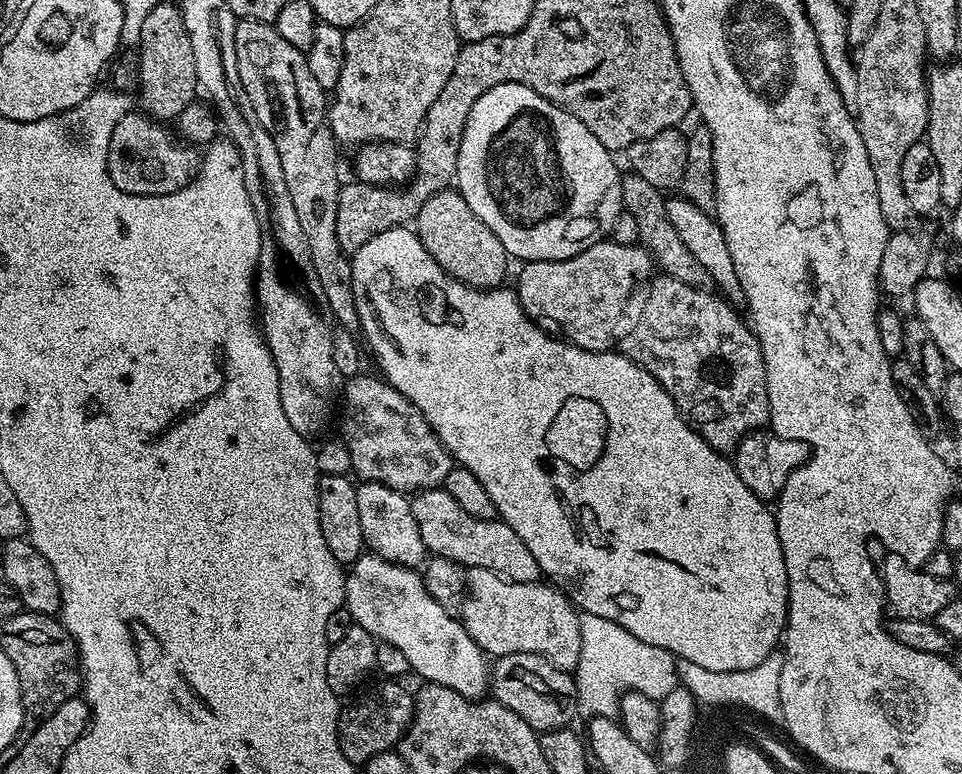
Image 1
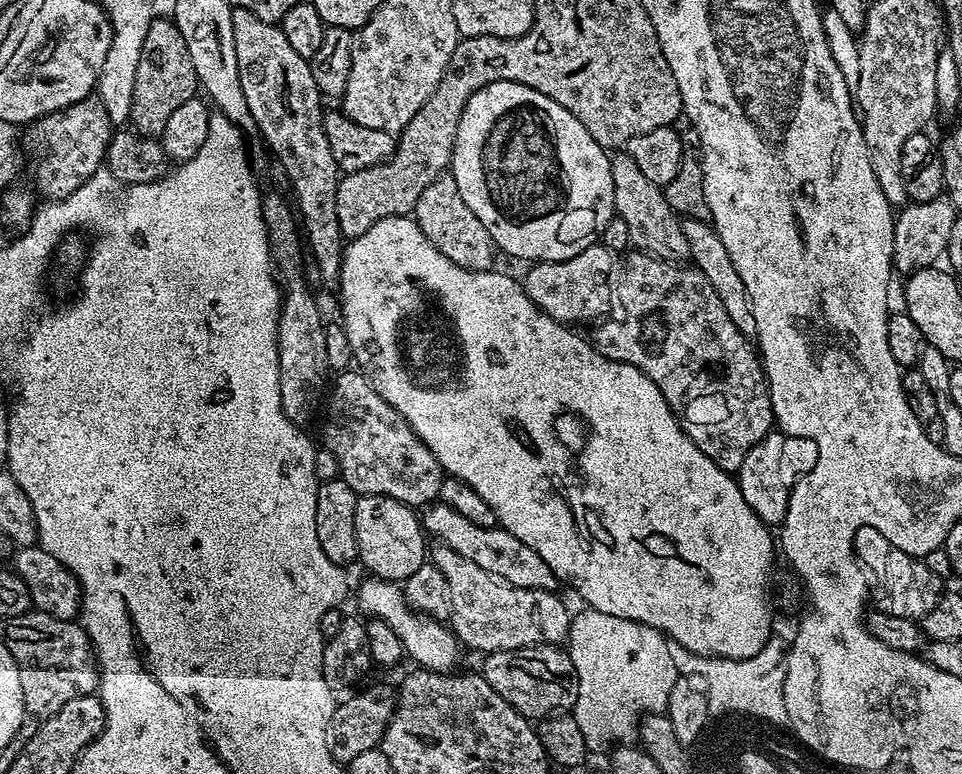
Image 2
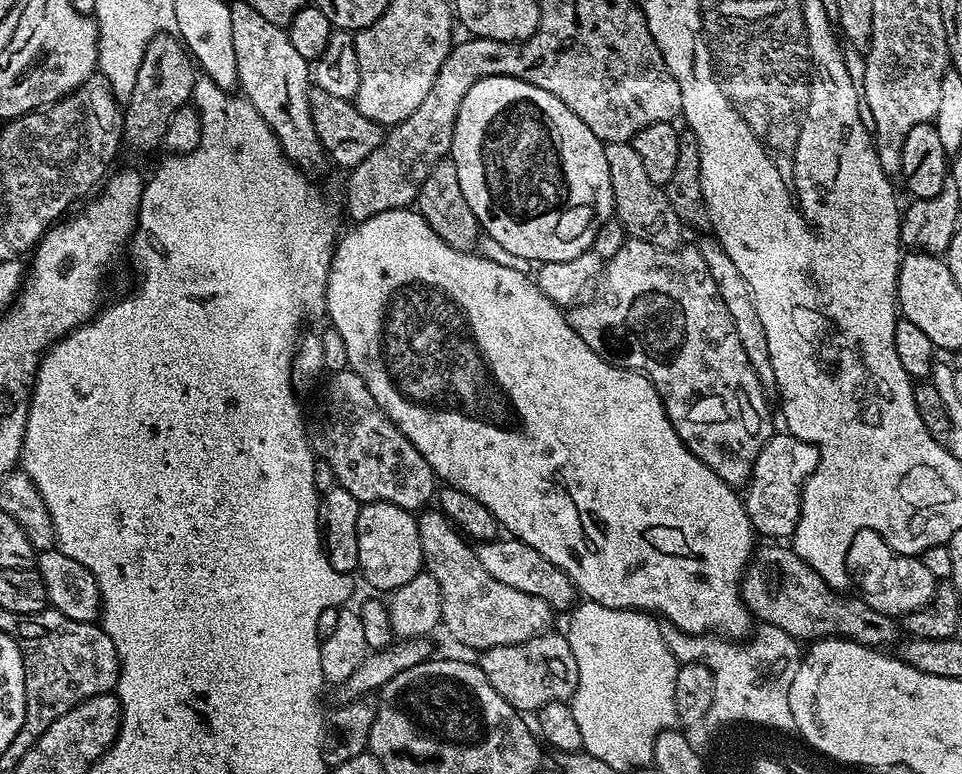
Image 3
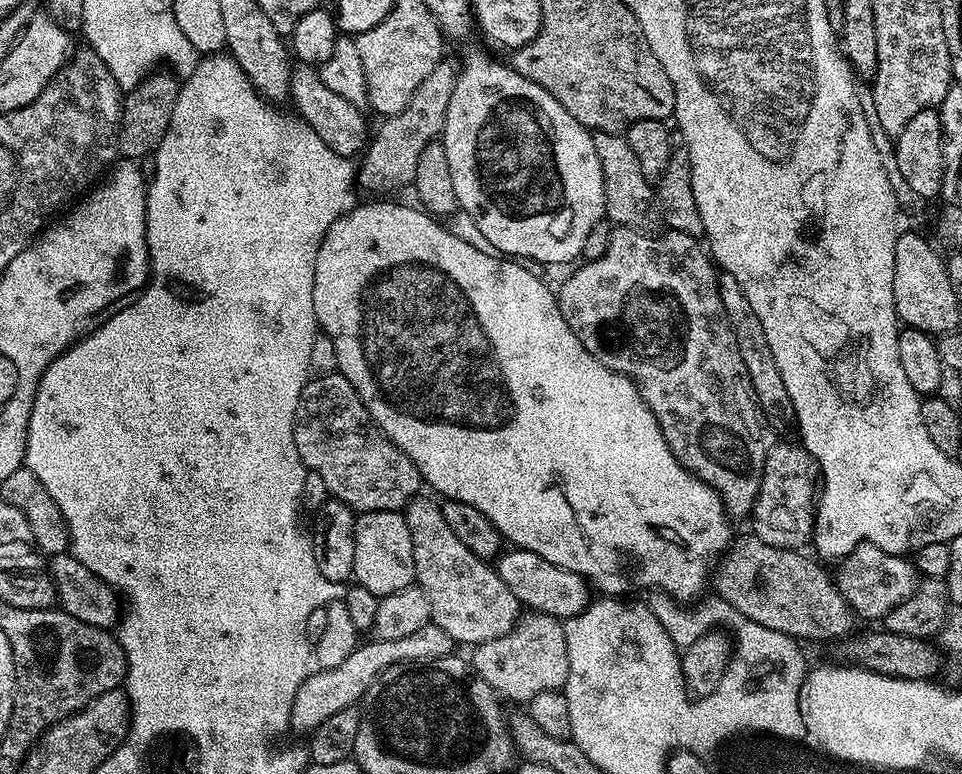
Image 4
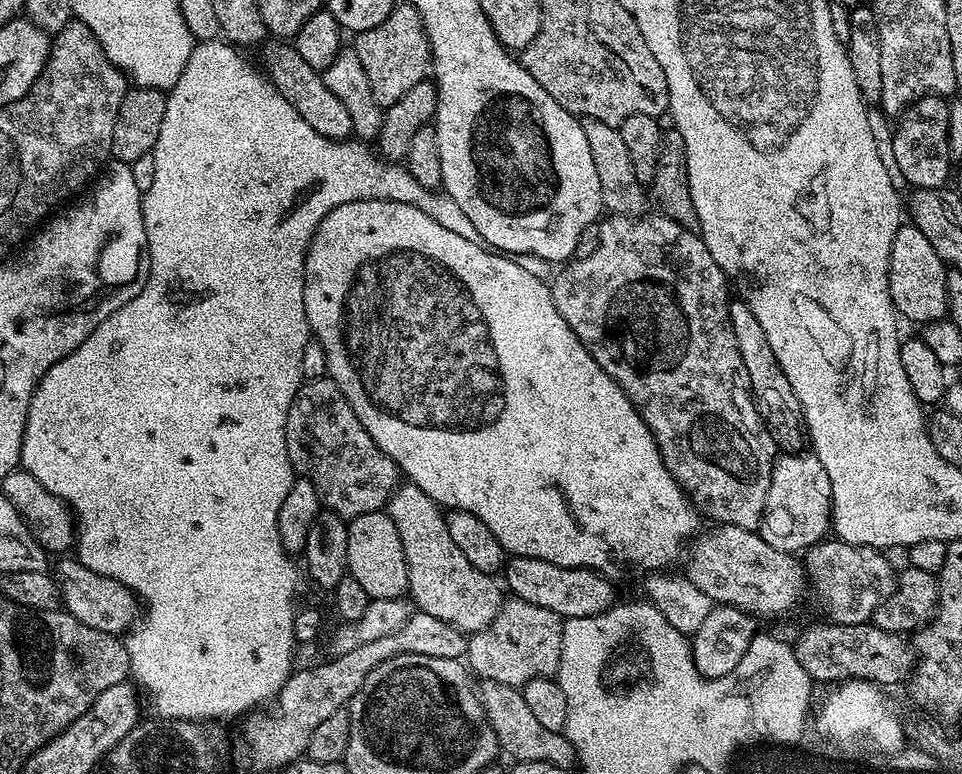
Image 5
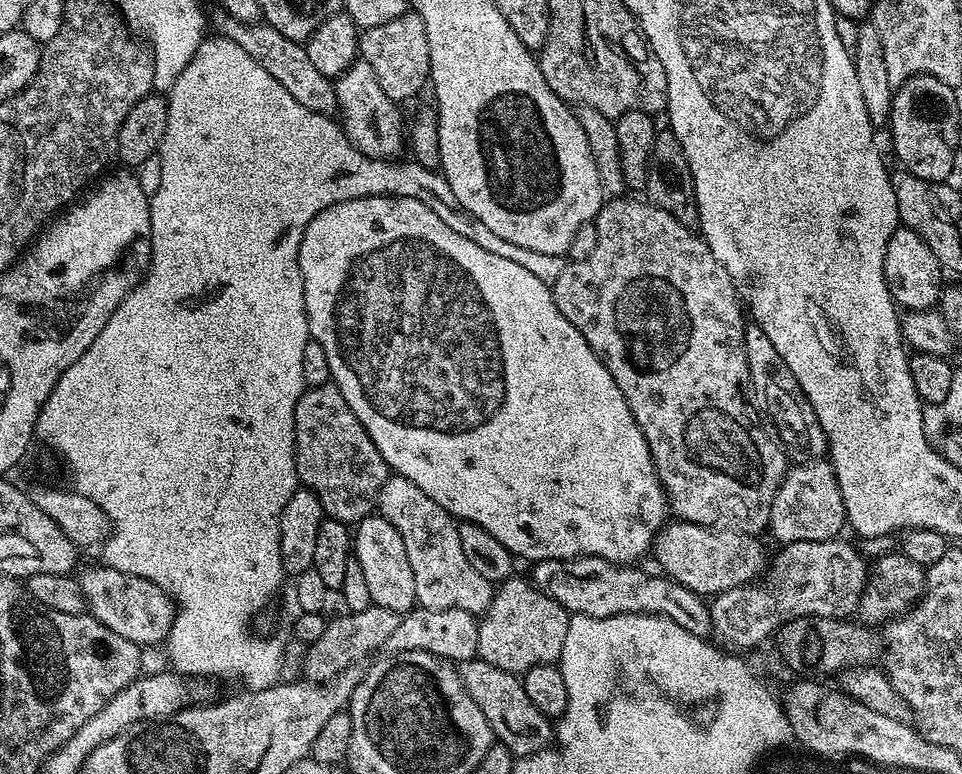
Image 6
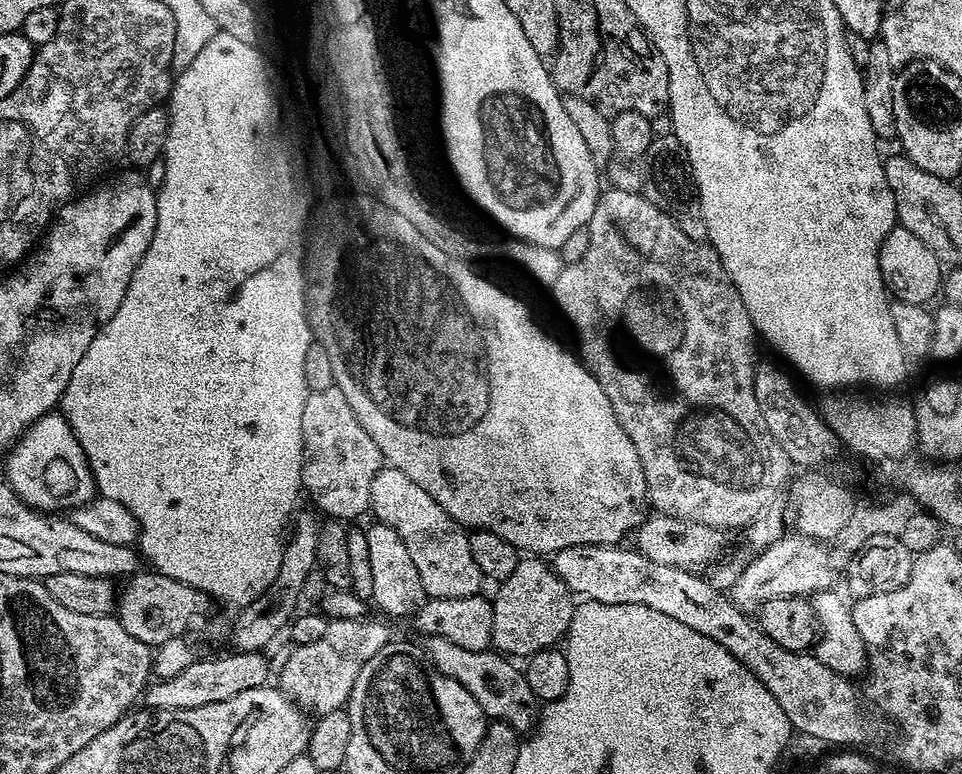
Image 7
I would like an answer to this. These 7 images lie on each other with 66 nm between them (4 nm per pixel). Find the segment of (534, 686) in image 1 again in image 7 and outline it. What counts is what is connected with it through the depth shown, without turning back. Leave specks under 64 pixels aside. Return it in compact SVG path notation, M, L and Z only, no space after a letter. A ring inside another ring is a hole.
M524 558L518 566L514 566L514 574L510 578L499 581L496 597L491 597L492 606L492 643L495 651L509 657L527 658L536 652L559 645L568 635L568 627L574 611L574 597L560 581L558 574L543 559Z

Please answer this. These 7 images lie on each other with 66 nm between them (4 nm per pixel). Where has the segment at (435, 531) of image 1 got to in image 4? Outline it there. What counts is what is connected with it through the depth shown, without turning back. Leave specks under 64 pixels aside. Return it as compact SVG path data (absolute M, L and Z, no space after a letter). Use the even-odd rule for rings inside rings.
M509 547L501 551L494 567L502 582L510 586L510 594L514 594L514 598L518 598L525 609L545 612L563 622L578 615L590 603L588 581L570 570L562 570L562 566L554 566L554 562L546 562L546 558L538 558L538 554L530 550Z

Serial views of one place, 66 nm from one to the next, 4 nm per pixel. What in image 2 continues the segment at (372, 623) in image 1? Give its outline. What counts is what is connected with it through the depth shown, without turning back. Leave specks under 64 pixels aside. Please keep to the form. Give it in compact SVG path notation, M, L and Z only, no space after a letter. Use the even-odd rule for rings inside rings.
M367 578L360 584L360 593L356 600L360 603L360 608L365 612L365 617L380 620L398 638L402 638L402 646L409 657L413 656L417 660L421 669L430 672L450 672L457 667L456 659L462 653L462 645L456 639L456 633L452 631L447 623L439 620L433 620L431 616L424 616L417 612L408 604L404 597L403 587L399 583L391 580L378 580Z

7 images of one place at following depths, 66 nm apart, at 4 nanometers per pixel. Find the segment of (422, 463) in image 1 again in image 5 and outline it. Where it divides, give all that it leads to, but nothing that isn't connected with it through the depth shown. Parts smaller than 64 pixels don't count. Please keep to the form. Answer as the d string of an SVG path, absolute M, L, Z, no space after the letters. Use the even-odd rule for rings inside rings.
M330 378L301 383L286 418L286 446L293 469L314 484L321 505L345 518L381 511L402 480L396 463L370 438Z

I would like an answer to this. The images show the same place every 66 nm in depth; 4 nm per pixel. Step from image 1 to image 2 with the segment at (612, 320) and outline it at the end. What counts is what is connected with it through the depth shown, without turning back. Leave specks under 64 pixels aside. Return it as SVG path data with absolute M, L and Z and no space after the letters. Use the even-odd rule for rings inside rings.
M597 242L582 250L582 254L574 254L574 258L533 263L522 283L528 297L550 318L559 320L561 324L580 326L576 324L584 324L587 320L596 322L605 315L600 305L600 287L607 282L612 272L612 260L614 254L610 249Z

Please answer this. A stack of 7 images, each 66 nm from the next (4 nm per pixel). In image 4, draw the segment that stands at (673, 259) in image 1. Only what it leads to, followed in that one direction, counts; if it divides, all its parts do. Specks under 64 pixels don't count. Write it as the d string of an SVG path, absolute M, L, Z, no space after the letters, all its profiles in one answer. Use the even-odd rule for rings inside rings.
M597 132L592 141L602 169L605 217L619 227L649 229L656 220L659 221L659 200L653 183L641 174L638 158L631 150L627 137L621 133Z

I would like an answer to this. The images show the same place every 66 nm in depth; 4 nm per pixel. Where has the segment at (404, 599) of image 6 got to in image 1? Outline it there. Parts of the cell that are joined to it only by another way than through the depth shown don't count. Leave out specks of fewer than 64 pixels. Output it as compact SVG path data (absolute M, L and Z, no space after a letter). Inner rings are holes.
M364 482L357 487L358 518L362 518L362 538L364 547L373 556L380 556L392 564L401 564L404 568L416 568L426 560L426 549L422 542L422 534L418 534L418 522L414 522L411 499L398 490L390 490L390 486L382 486L378 482Z

